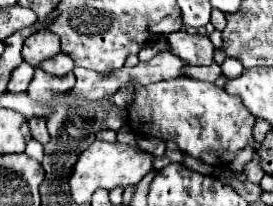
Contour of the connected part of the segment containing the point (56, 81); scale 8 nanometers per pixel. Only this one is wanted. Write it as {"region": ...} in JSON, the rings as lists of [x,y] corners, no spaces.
{"region":[[[36,69],[34,71],[34,77],[30,81],[30,87],[28,87],[28,93],[34,101],[38,103],[46,103],[52,99],[52,93],[54,91],[68,91],[72,89],[76,83],[76,77],[74,73],[68,73],[64,77],[56,77],[56,75],[50,75],[46,73],[44,69]]]}

